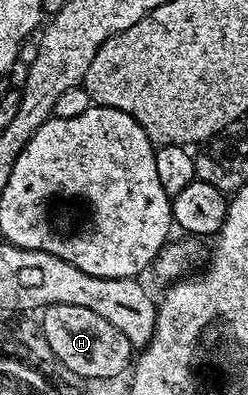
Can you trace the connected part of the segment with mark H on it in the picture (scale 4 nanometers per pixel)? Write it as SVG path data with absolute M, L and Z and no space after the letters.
M56 304L41 311L40 323L52 351L67 370L79 374L83 379L114 378L131 369L132 347L128 336L124 336L120 328L108 324L104 316L96 316L96 312L80 308L76 304Z

